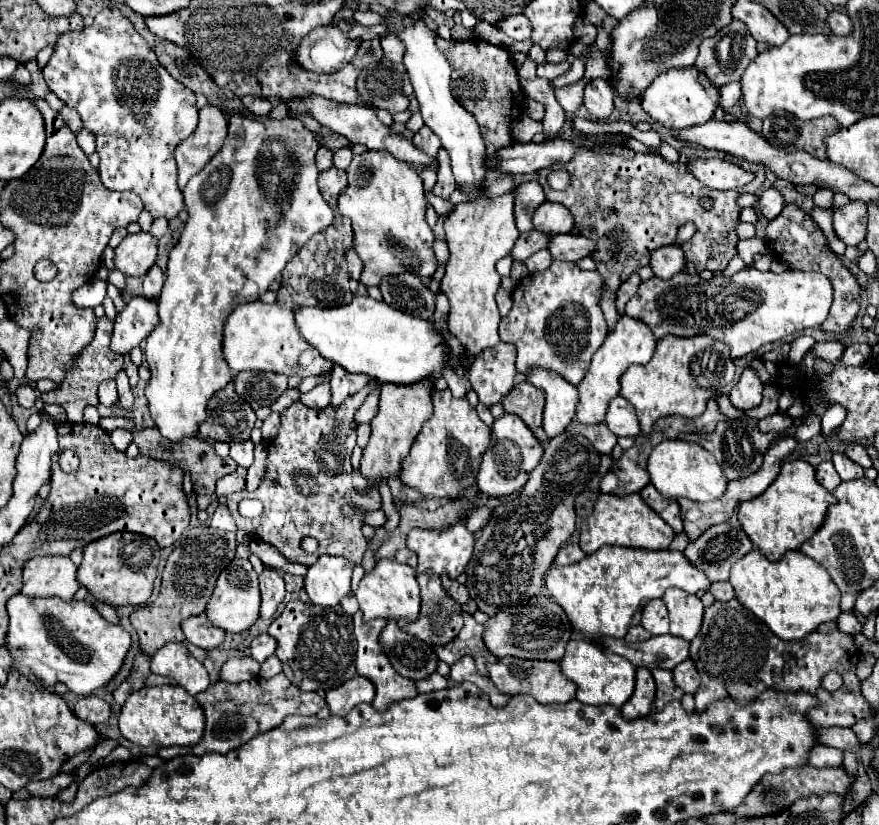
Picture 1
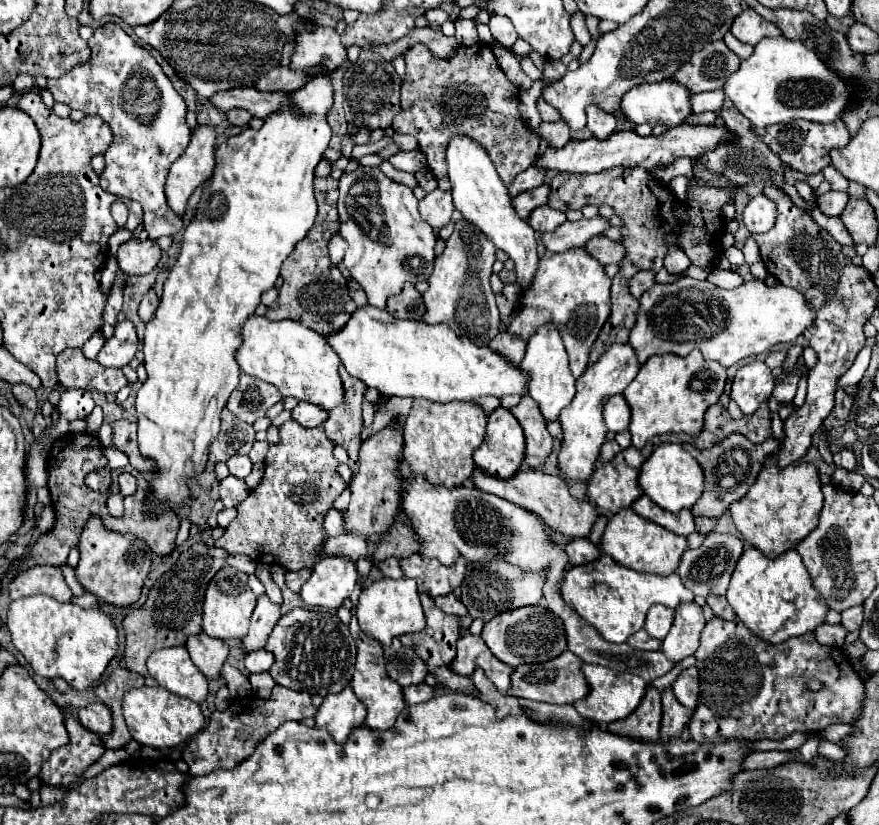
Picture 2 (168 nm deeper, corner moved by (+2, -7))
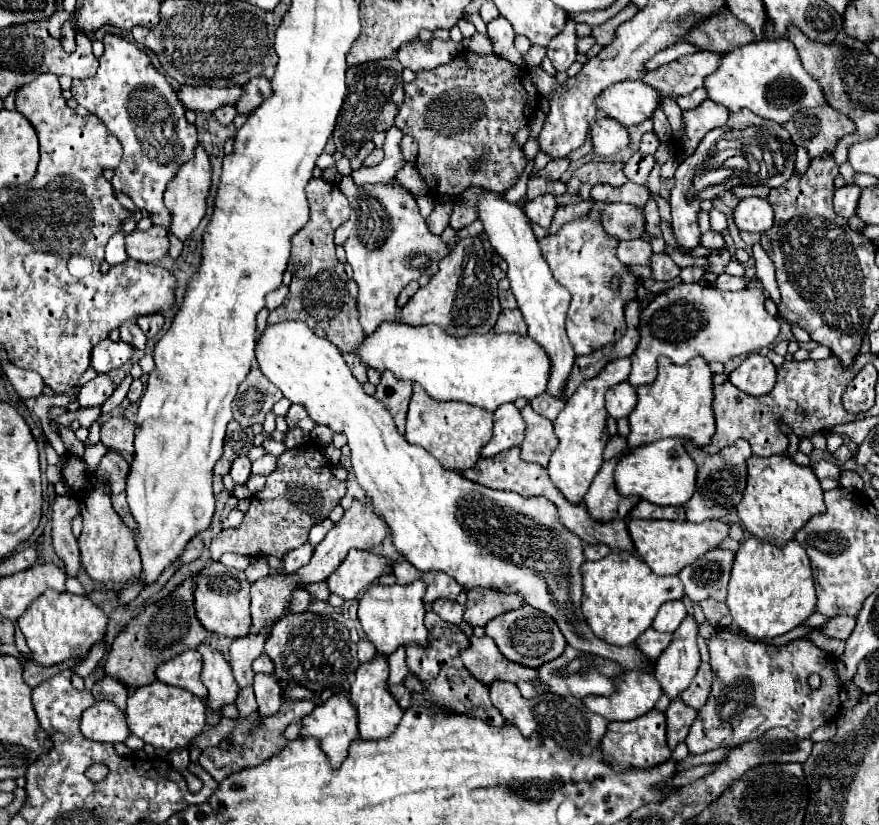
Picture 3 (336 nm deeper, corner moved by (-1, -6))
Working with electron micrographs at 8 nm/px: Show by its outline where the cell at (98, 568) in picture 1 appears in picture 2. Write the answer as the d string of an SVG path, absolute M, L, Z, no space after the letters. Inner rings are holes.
M93 516L79 542L79 552L81 560L75 568L79 584L95 594L99 600L113 604L113 606L133 606L143 590L143 580L149 576L149 568L153 562L153 552L145 544L145 540L133 536L133 534L119 534L119 532L109 532L103 528L101 518Z

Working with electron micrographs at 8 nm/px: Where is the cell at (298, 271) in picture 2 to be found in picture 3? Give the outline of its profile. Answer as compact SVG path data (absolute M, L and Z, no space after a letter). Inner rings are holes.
M322 177L312 179L306 185L306 197L310 203L308 223L292 237L292 253L288 269L292 271L290 293L284 303L284 317L304 321L318 337L332 341L340 351L352 351L362 345L364 333L358 323L356 299L346 291L346 271L334 253L334 231L350 217L350 205L338 185L324 181Z

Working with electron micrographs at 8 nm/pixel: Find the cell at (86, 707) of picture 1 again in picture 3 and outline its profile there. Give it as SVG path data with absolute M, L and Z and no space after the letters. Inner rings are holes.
M100 701L86 709L80 729L84 737L100 743L122 743L130 735L124 713L110 701Z

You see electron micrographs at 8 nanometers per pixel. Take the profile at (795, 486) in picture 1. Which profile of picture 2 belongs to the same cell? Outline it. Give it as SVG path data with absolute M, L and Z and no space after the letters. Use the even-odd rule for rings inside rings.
M765 460L765 466L753 488L739 502L733 502L729 512L747 544L755 546L769 558L777 558L785 550L795 548L797 542L815 530L821 506L823 492L817 468L813 464L789 464L787 468L779 470L773 460Z

